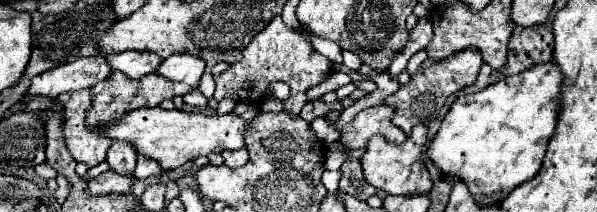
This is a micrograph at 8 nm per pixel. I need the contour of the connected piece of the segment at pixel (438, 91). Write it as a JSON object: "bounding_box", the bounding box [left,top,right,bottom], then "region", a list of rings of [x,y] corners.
{"bounding_box":[385,48,483,136],"region":[[[477,48],[461,50],[457,54],[451,54],[445,60],[427,62],[425,66],[419,68],[417,74],[411,76],[409,84],[405,84],[395,94],[385,98],[385,104],[395,108],[391,122],[395,126],[399,126],[407,136],[411,136],[411,128],[415,124],[429,124],[431,120],[435,120],[451,94],[455,94],[457,90],[461,90],[461,88],[465,88],[477,80],[481,64],[483,64],[483,58],[481,58],[481,52]]]}

